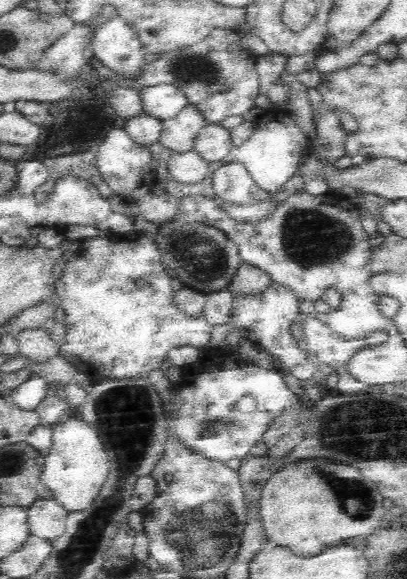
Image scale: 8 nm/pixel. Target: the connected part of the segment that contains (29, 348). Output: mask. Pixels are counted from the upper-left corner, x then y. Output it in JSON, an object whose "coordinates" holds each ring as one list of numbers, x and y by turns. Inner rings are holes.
{"coordinates":[[34,328,24,330,16,336,18,342,17,354,34,362,44,362,58,355,59,345,52,339,50,330]]}

